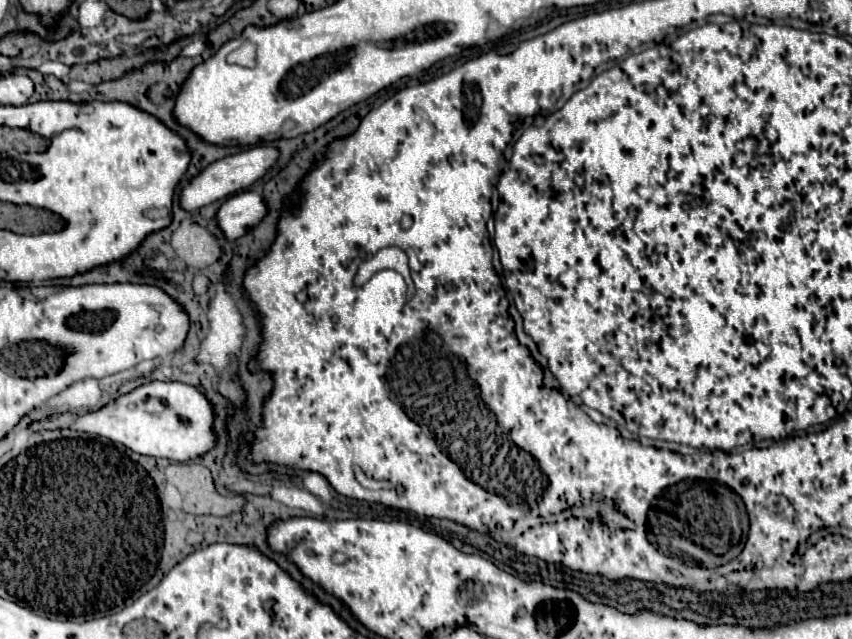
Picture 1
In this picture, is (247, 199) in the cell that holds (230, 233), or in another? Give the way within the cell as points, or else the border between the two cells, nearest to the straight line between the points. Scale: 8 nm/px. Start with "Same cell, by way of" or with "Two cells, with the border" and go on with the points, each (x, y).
Same cell, by way of (243, 218)

